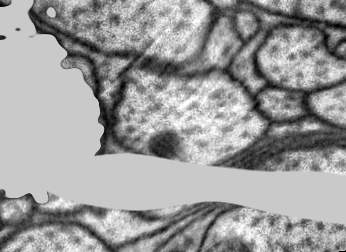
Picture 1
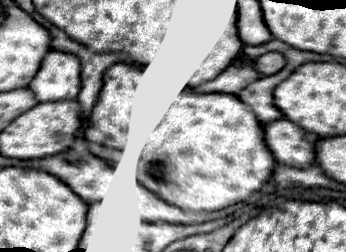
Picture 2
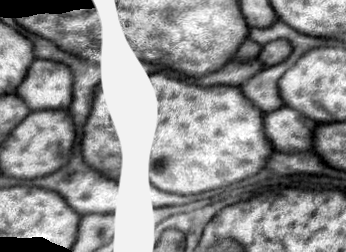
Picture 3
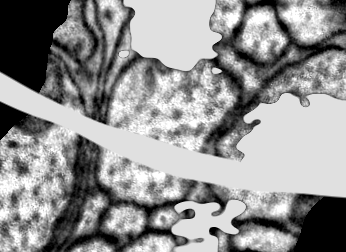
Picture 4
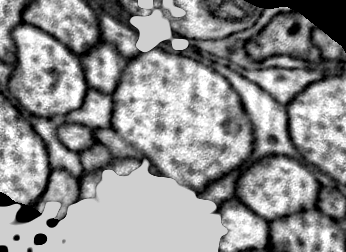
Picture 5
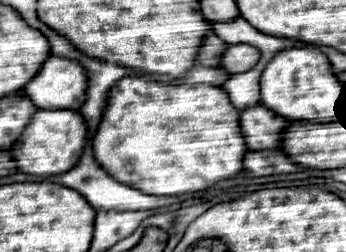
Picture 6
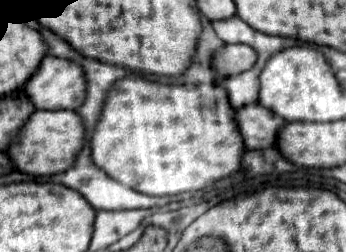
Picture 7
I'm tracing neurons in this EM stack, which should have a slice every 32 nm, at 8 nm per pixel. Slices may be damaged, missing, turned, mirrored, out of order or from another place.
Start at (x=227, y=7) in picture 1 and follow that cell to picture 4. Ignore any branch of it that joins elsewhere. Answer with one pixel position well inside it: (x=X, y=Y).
(x=251, y=237)

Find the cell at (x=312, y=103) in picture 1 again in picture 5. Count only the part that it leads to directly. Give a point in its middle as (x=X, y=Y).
(x=61, y=10)

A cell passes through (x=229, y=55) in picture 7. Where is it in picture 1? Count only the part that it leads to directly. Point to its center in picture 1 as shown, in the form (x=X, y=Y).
(x=246, y=23)

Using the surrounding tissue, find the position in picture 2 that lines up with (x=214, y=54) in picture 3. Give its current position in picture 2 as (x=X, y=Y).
(x=208, y=65)

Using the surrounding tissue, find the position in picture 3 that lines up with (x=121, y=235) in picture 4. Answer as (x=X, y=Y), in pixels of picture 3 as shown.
(x=301, y=126)

